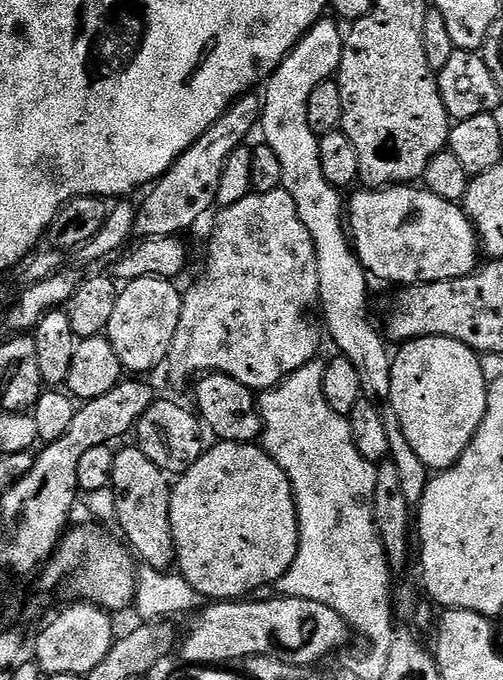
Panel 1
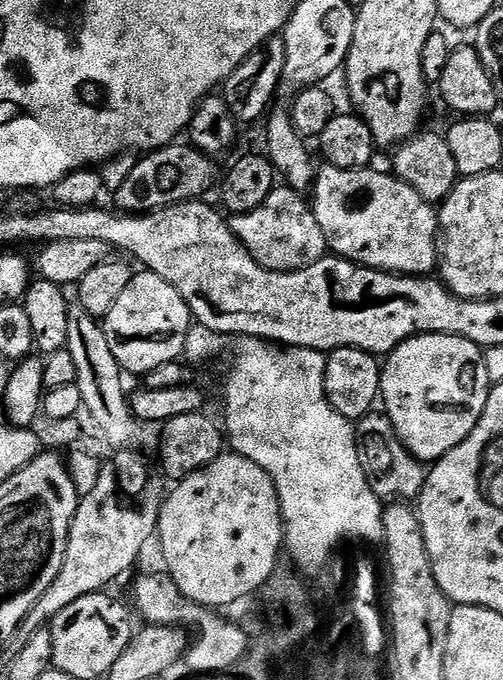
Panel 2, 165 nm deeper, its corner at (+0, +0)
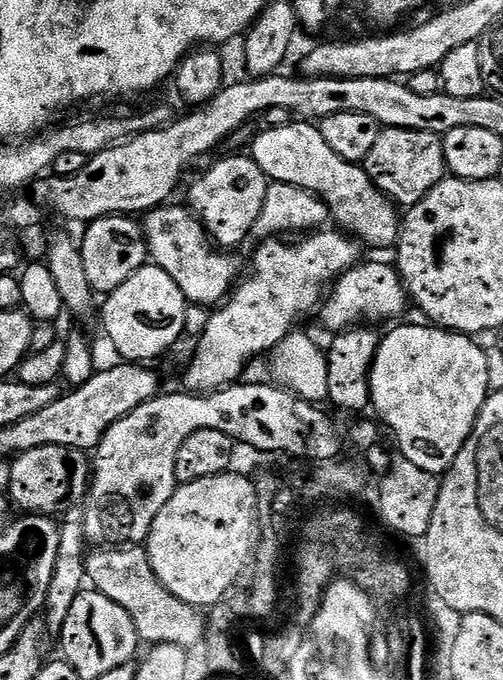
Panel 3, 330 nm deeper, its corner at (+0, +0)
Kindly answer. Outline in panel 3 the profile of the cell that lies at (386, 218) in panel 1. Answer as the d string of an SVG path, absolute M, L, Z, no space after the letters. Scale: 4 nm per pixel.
M293 122L281 128L268 128L255 140L256 137L251 141L250 155L252 160L258 162L261 170L268 175L269 181L298 186L302 190L313 192L319 196L328 208L329 217L333 221L337 220L341 224L337 225L347 235L359 241L361 245L367 246L369 244L372 248L390 247L389 249L391 249L399 241L402 216L397 205L393 204L383 192L376 188L363 166L346 162L346 158L338 158L338 154L334 154L334 150L330 150L326 138L322 138L319 127L315 123Z

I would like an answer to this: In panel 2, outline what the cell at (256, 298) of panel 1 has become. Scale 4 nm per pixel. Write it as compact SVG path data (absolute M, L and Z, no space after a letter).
M277 186L266 198L262 206L249 212L237 212L231 217L232 233L240 240L241 246L264 268L272 272L293 272L302 270L314 262L318 262L329 251L326 234L322 234L322 226L318 226L318 218L314 218L309 201L299 192L287 186Z

